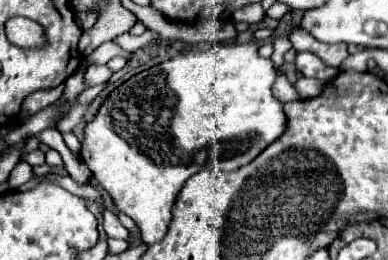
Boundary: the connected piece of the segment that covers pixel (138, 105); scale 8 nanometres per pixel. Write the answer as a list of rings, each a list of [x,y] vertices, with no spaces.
[[[254,40],[238,44],[212,44],[208,50],[190,48],[174,58],[138,72],[120,84],[100,106],[92,122],[84,128],[80,158],[90,168],[100,186],[114,198],[120,212],[128,214],[140,228],[142,240],[154,244],[162,240],[172,220],[172,204],[182,184],[204,168],[218,168],[224,172],[238,170],[250,164],[268,144],[272,144],[286,124],[282,116],[282,102],[278,102],[270,88],[276,80],[272,60],[258,54]]]

